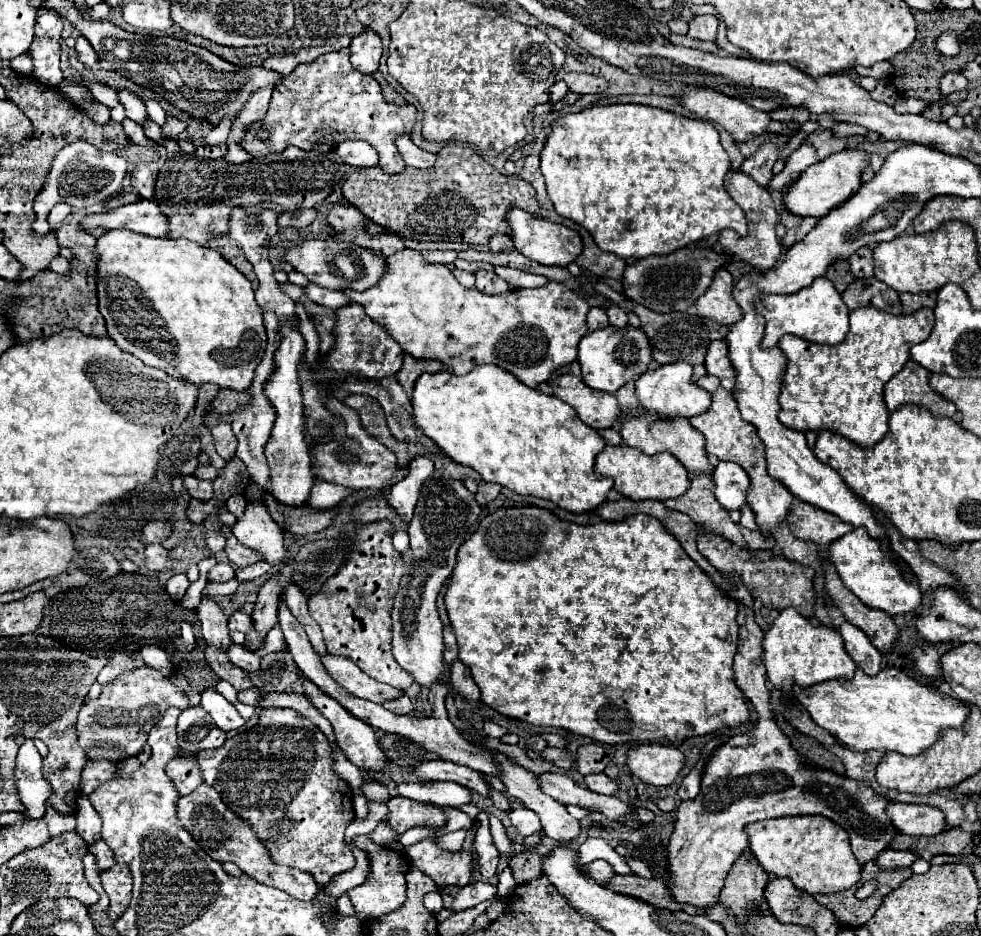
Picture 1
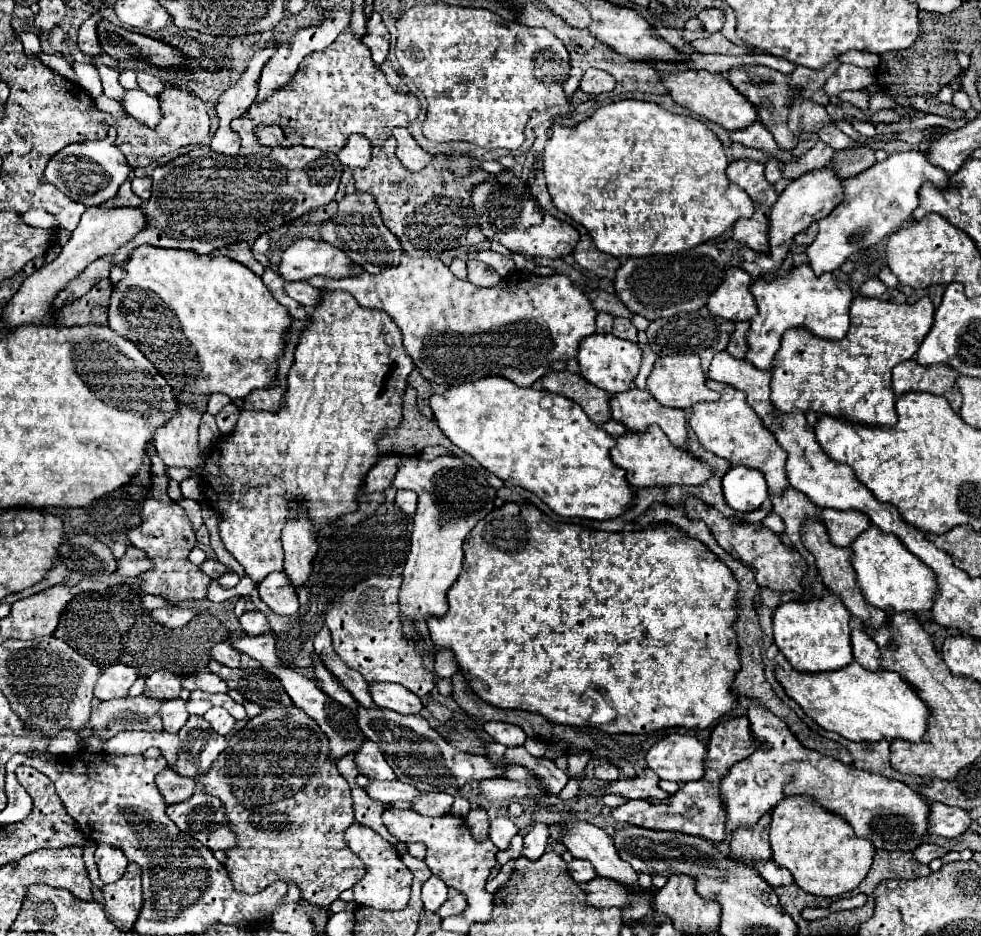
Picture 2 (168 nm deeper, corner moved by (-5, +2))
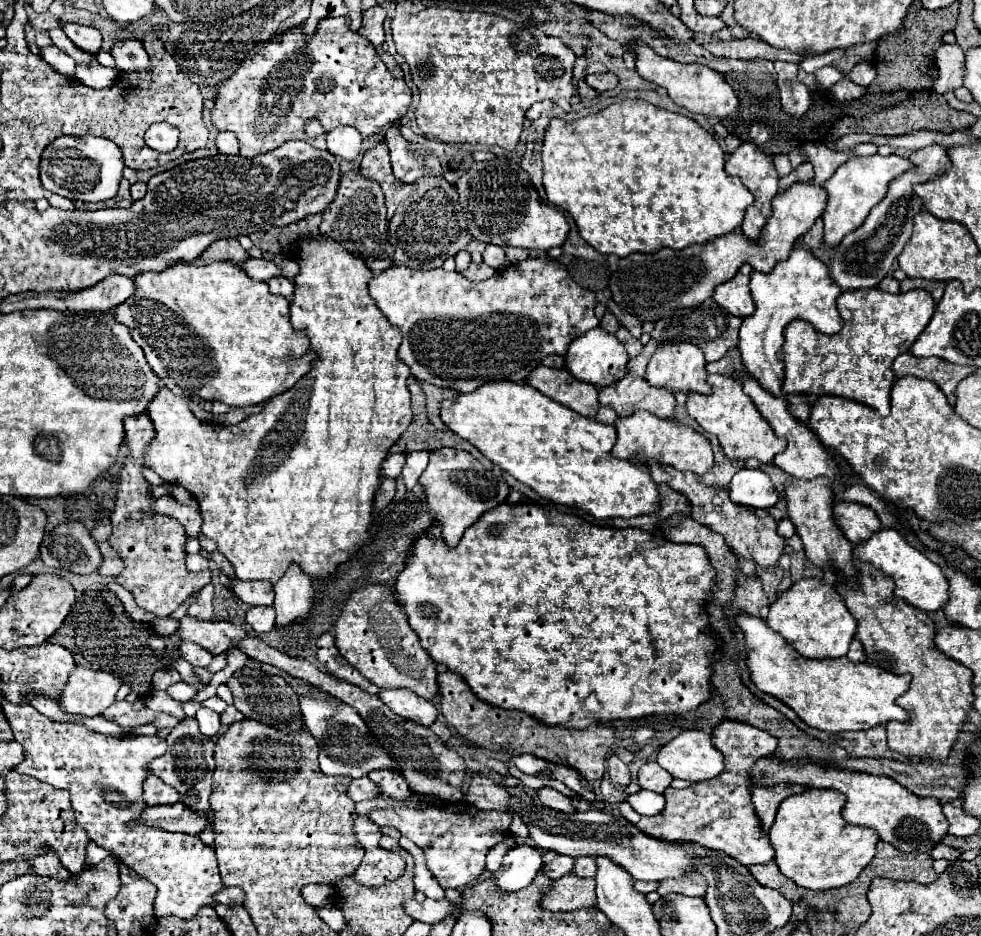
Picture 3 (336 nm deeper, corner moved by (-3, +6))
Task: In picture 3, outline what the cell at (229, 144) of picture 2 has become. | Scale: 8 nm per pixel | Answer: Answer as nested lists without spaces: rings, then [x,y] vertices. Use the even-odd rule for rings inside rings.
[[[220,132],[216,138],[216,146],[220,150],[220,154],[238,154],[238,142],[236,142],[236,134],[230,132]]]

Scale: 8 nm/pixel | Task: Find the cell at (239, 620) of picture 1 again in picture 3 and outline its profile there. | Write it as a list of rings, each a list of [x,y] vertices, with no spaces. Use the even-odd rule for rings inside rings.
[[[252,606],[246,612],[246,622],[260,634],[260,632],[270,632],[274,630],[274,610],[270,606]]]

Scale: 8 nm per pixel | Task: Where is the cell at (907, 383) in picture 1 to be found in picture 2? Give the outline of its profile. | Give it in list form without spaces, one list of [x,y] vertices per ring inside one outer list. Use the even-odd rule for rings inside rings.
[[[906,360],[892,370],[892,388],[896,396],[906,392],[930,392],[936,396],[944,396],[952,402],[952,410],[960,412],[962,394],[956,390],[958,372],[950,366],[920,366],[916,360]]]

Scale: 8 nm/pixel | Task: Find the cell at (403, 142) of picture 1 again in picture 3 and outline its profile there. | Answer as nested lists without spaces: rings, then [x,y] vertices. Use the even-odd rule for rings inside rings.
[[[398,124],[388,128],[388,148],[390,148],[390,162],[396,180],[404,184],[418,182],[424,174],[438,174],[442,176],[442,166],[436,156],[424,156],[424,152],[412,152],[410,142],[400,134]]]

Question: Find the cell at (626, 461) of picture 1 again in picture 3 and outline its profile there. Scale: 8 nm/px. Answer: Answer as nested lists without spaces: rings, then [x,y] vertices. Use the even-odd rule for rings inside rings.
[[[640,410],[626,418],[618,418],[614,426],[618,430],[618,440],[612,448],[612,454],[616,458],[622,458],[634,464],[636,462],[648,464],[648,460],[656,460],[658,464],[668,464],[668,466],[674,466],[676,470],[690,470],[698,476],[702,476],[714,466],[710,442],[692,426],[684,426],[682,422],[676,422],[676,420],[664,420],[654,416],[652,412],[640,412]]]

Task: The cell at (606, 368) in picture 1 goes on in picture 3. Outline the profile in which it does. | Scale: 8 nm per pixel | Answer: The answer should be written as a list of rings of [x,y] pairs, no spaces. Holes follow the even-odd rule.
[[[594,328],[588,334],[582,334],[576,340],[572,340],[564,356],[564,366],[572,376],[576,376],[582,382],[594,384],[598,388],[616,384],[618,378],[624,378],[624,374],[628,372],[626,362],[628,362],[626,348],[618,342],[614,334],[608,334],[602,328]]]

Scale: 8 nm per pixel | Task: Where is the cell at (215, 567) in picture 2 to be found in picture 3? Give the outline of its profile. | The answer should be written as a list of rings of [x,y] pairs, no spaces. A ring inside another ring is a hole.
[[[194,554],[186,558],[186,566],[192,572],[202,572],[202,570],[208,570],[208,560],[202,554]]]

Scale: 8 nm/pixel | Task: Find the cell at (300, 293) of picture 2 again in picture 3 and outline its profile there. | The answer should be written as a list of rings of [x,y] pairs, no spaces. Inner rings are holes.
[[[276,276],[276,278],[270,278],[266,284],[270,286],[270,292],[272,294],[282,294],[286,298],[292,298],[292,292],[294,292],[292,280],[288,280],[284,276]]]

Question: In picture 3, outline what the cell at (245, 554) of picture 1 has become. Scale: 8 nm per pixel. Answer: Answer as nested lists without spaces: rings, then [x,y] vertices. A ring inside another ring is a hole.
[[[304,234],[304,236],[298,238],[294,248],[296,248],[294,260],[298,262],[300,272],[292,280],[294,282],[294,294],[292,294],[294,312],[290,310],[290,322],[296,330],[304,330],[308,334],[312,350],[318,354],[318,360],[312,362],[312,370],[304,378],[300,378],[294,388],[290,388],[284,394],[268,400],[260,414],[254,414],[254,416],[250,416],[250,418],[246,418],[246,420],[242,420],[240,424],[234,424],[234,426],[200,422],[192,414],[186,396],[176,396],[168,388],[160,388],[156,398],[148,404],[148,412],[150,412],[150,418],[154,422],[156,436],[144,452],[144,464],[148,468],[152,468],[166,484],[184,486],[198,500],[200,512],[204,516],[202,534],[212,538],[218,544],[218,550],[232,562],[236,578],[240,578],[240,580],[266,580],[266,582],[272,582],[272,584],[276,584],[286,574],[290,564],[298,564],[304,570],[304,574],[310,576],[310,580],[326,580],[338,570],[340,564],[348,562],[348,558],[352,554],[356,554],[356,550],[360,550],[360,546],[364,546],[364,542],[368,542],[368,538],[372,538],[368,528],[372,524],[374,496],[376,496],[376,492],[380,488],[380,480],[382,480],[382,476],[380,476],[382,462],[386,460],[388,450],[396,444],[396,440],[402,436],[402,432],[412,422],[410,390],[406,386],[410,370],[404,362],[400,362],[400,358],[396,354],[398,346],[402,342],[402,332],[400,332],[398,326],[392,326],[388,322],[388,318],[382,314],[382,310],[376,306],[376,302],[368,294],[368,282],[374,274],[368,270],[368,266],[364,266],[364,262],[360,262],[360,258],[350,254],[346,248],[342,248],[336,240],[332,240],[328,236]]]

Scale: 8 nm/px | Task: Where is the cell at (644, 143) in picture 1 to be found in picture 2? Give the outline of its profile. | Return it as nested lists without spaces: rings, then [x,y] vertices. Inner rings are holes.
[[[616,100],[616,102],[596,110],[590,118],[586,118],[584,122],[580,122],[572,128],[554,124],[552,134],[544,148],[544,174],[546,174],[546,184],[548,184],[548,192],[554,200],[554,206],[560,212],[568,214],[574,222],[582,224],[590,232],[590,236],[600,252],[606,252],[616,258],[642,258],[642,256],[652,256],[652,254],[684,252],[684,250],[690,250],[690,248],[710,240],[710,238],[720,236],[722,232],[732,228],[732,224],[736,220],[750,218],[754,214],[754,202],[742,188],[738,188],[736,184],[732,184],[726,178],[726,168],[728,168],[726,150],[724,150],[722,142],[718,140],[718,136],[704,122],[700,122],[692,116],[672,114],[668,110],[662,110],[654,102],[642,102],[642,100]]]

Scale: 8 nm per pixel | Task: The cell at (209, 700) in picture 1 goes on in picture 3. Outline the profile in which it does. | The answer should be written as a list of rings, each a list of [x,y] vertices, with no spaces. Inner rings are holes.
[[[200,708],[198,714],[196,714],[196,720],[198,720],[198,726],[200,726],[200,734],[208,736],[208,738],[214,738],[220,730],[220,714],[208,710],[208,708]]]

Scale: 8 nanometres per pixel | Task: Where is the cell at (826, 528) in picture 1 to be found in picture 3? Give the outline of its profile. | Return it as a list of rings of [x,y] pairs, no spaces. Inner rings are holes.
[[[846,500],[838,502],[834,506],[834,518],[836,518],[840,530],[844,532],[844,536],[852,544],[866,542],[868,536],[872,536],[874,532],[878,532],[882,528],[874,510],[858,504],[858,502],[846,502]]]

